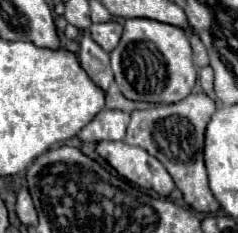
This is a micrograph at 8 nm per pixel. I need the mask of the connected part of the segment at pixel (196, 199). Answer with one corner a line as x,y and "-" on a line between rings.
199,92
199,94
189,94
185,100
177,104
163,104
147,110
135,110
131,114
131,122
127,126
127,136
125,136
125,142
133,146
141,146
151,156
157,158
171,174
175,186
183,192
183,200
193,210
203,214
215,214
221,208
221,204
213,198
209,190
205,162
203,162
205,128
215,108
217,108
215,102
205,92

